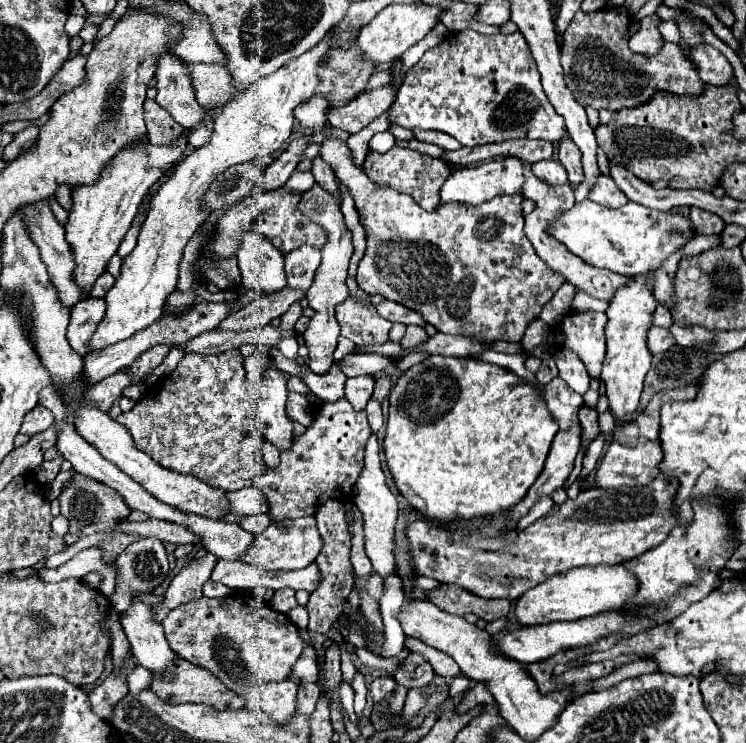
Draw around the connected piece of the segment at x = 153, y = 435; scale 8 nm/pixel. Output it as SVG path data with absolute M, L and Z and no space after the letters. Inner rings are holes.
M224 351L222 355L184 355L170 375L158 379L134 409L120 413L116 421L130 431L136 449L148 453L166 469L194 475L228 493L248 487L266 471L266 463L262 455L262 433L254 423L258 417L258 395L246 385L242 361L240 351Z

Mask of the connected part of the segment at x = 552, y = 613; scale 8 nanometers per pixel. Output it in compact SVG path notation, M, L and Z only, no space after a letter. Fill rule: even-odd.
M584 565L578 569L570 569L566 573L558 573L538 587L526 591L518 601L514 615L520 625L544 625L554 621L570 621L584 619L590 615L598 615L602 611L620 609L636 591L634 577L622 565Z

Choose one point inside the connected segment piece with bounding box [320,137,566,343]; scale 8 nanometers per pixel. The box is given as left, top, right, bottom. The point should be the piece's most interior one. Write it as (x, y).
(469, 270)

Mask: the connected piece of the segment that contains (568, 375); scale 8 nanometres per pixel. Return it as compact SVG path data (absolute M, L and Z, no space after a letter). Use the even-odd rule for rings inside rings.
M556 349L554 353L554 361L558 365L558 375L580 395L584 395L588 391L588 371L584 367L584 363L578 359L578 355L574 355L570 349Z

